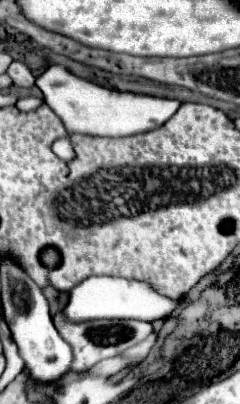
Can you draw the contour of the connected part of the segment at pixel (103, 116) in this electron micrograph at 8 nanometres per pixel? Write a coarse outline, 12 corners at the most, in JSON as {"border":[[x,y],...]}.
{"border":[[50,66],[36,80],[68,134],[144,134],[178,100],[102,88]]}

